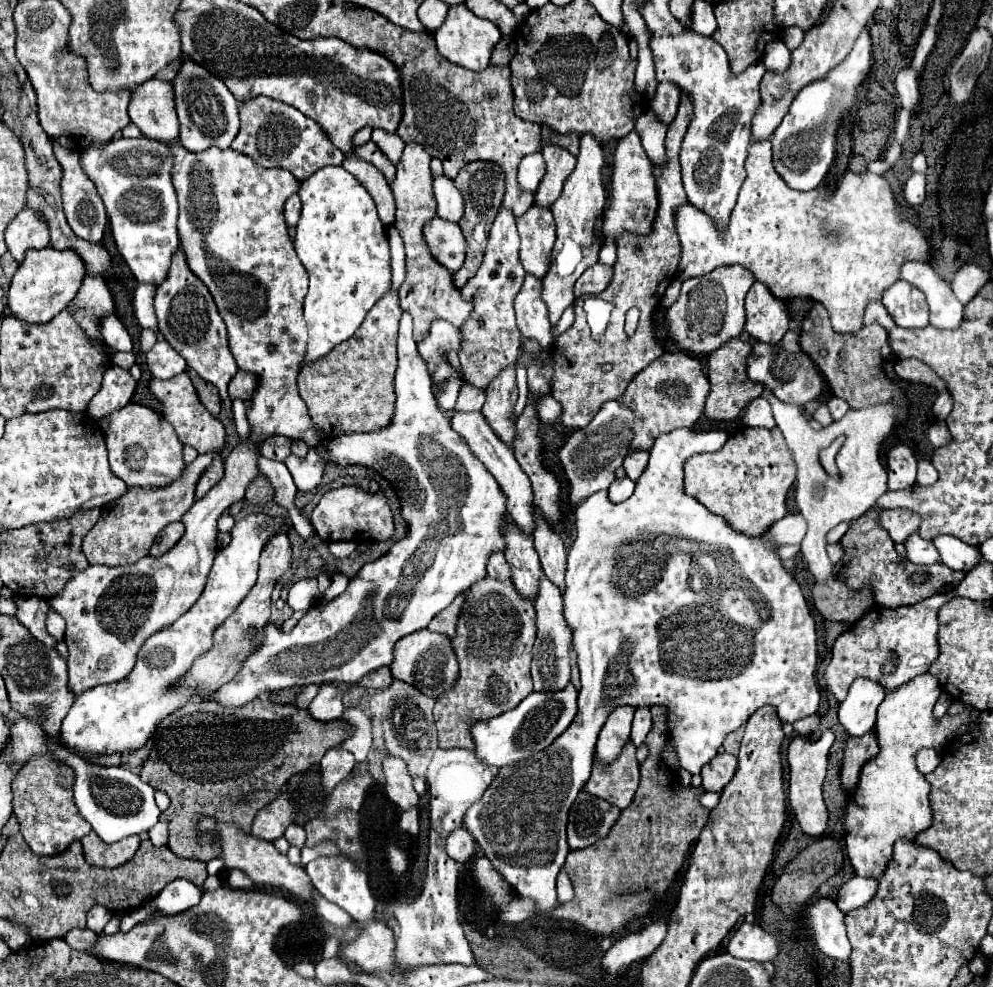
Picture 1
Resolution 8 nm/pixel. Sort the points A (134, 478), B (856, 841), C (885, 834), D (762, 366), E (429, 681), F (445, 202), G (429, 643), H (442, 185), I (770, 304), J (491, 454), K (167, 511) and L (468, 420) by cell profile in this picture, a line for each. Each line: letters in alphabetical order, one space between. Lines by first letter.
A
B C
D
E G
F H
I
J L
K

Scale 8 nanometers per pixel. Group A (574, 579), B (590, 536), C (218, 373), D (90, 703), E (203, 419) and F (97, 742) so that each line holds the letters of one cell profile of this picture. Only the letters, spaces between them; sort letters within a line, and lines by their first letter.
A B
C
D F
E

